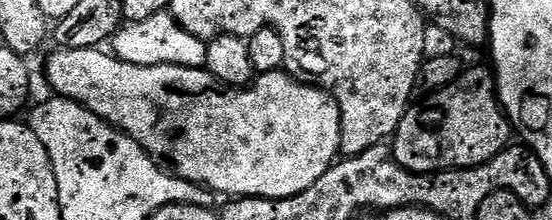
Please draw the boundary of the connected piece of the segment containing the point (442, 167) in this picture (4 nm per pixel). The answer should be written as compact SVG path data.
M483 65L477 66L476 69L464 68L456 81L422 99L424 101L420 105L418 102L408 109L393 138L394 159L409 172L434 175L453 169L476 169L478 165L491 161L501 150L512 144L513 126L499 103L495 75L488 66L487 69Z

